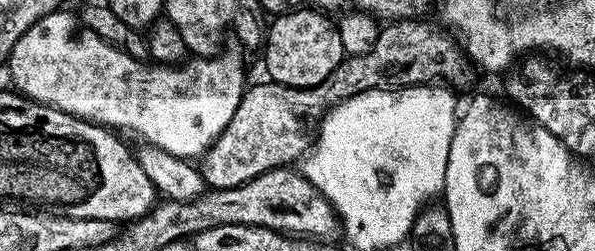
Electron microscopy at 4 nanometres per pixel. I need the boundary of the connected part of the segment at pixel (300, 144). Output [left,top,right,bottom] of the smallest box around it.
[200,18,476,190]

